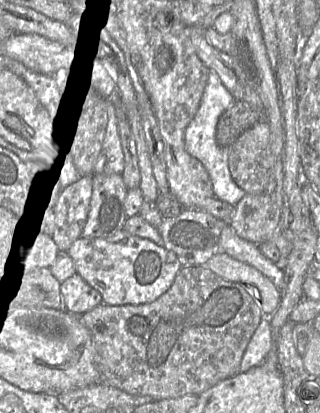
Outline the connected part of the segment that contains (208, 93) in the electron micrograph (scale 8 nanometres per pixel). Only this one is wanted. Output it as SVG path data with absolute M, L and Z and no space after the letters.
M209 70L208 80L204 88L198 110L188 124L184 133L184 145L186 151L198 159L205 167L212 183L214 196L231 205L236 205L246 194L232 179L228 167L229 148L217 144L216 126L221 114L228 109L235 99L223 85L220 77L214 70Z

